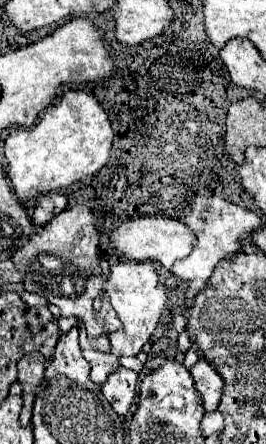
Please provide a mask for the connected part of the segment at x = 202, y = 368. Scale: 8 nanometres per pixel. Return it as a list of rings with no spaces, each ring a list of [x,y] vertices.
[[[203,358],[191,368],[191,376],[195,378],[195,388],[199,390],[199,396],[203,398],[203,410],[205,412],[217,410],[221,390],[223,390],[223,378]]]

